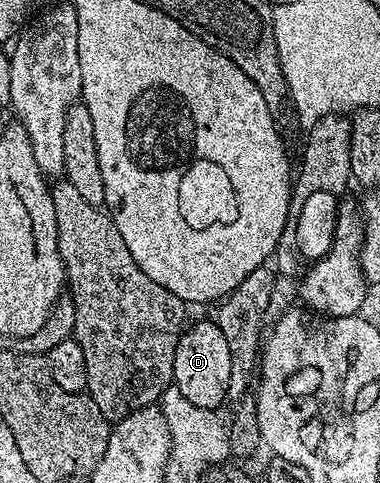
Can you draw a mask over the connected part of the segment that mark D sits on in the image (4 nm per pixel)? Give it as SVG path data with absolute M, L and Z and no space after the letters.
M217 322L194 323L182 332L174 354L173 386L192 405L200 405L200 409L213 411L221 408L222 402L228 399L228 377L232 373L232 357L228 354L228 341L224 341L224 333L220 333Z

